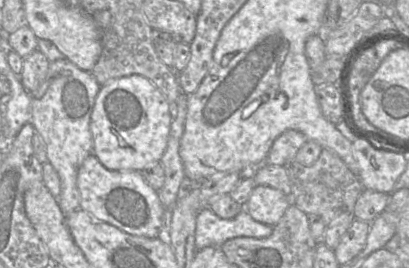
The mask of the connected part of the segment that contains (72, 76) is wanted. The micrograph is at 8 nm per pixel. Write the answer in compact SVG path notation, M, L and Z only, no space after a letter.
M63 58L50 62L42 84L36 91L29 93L30 123L41 136L47 150L48 162L59 175L61 192L56 198L65 215L80 209L81 196L77 186L77 175L83 161L93 153L90 120L100 88L101 85L91 72L84 71Z

